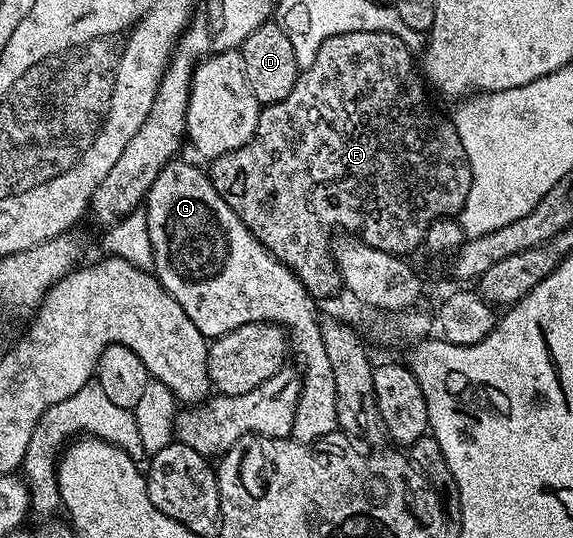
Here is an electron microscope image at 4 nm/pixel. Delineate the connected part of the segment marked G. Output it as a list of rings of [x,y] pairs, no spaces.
[[[174,158],[167,166],[163,166],[163,170],[159,170],[159,178],[155,178],[155,182],[151,186],[149,195],[143,205],[143,211],[147,218],[147,234],[151,238],[151,250],[154,252],[154,264],[152,271],[155,273],[157,281],[165,287],[167,294],[171,294],[171,298],[175,298],[175,302],[179,302],[179,306],[183,306],[183,314],[187,314],[187,318],[191,318],[191,322],[195,322],[195,326],[207,338],[216,338],[227,334],[231,330],[235,330],[244,324],[251,322],[263,322],[264,324],[280,324],[287,333],[288,343],[297,351],[296,363],[303,369],[303,383],[301,385],[301,397],[297,403],[297,413],[295,414],[295,422],[293,423],[293,436],[301,442],[313,442],[309,440],[317,440],[320,436],[325,436],[329,431],[337,428],[337,415],[335,414],[335,374],[331,370],[331,358],[327,358],[327,346],[323,342],[323,334],[321,333],[322,321],[317,320],[317,308],[315,298],[303,286],[303,282],[299,282],[299,278],[288,268],[283,262],[279,262],[263,245],[257,241],[255,234],[251,234],[251,230],[247,230],[247,226],[243,226],[243,222],[239,218],[239,214],[235,214],[235,210],[231,210],[231,206],[227,206],[227,202],[223,202],[223,198],[219,194],[219,190],[215,190],[215,186],[210,182],[208,175],[204,171],[201,172],[193,164],[188,164],[182,158]]]

